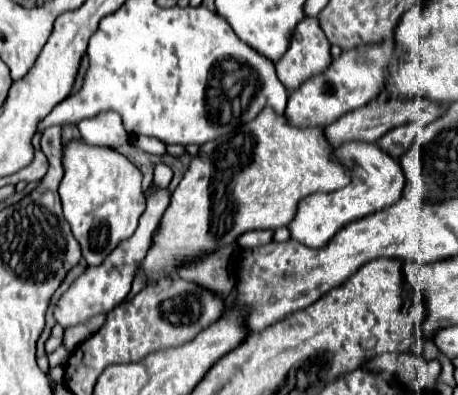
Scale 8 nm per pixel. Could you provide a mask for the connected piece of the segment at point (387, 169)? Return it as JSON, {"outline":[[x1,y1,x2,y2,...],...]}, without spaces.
{"outline":[[349,141,341,145,341,155,345,155,347,159,357,159,357,163,361,163,361,171,353,175,353,183,331,193,314,193,301,199,295,217,287,225,291,239,311,249,325,247,333,239,333,235,341,231,345,225,393,205,401,197,401,191,405,187,405,175,401,171,399,161,389,159,389,155,385,155,375,143]]}

